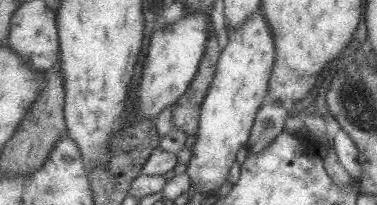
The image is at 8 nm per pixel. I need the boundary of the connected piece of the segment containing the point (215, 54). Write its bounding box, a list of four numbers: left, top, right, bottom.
[172,27,221,138]

